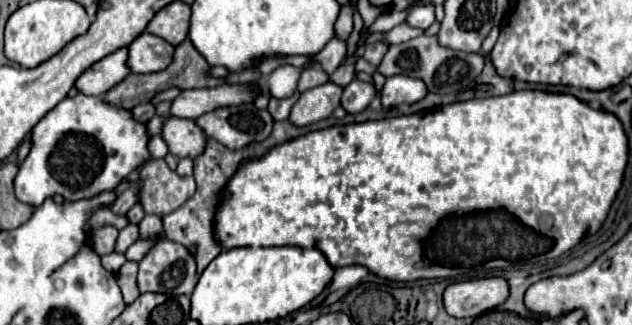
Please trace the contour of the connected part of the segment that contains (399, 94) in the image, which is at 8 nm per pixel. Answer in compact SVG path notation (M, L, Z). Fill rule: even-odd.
M390 76L382 88L382 106L392 108L398 104L414 104L420 102L428 94L426 84L422 80L410 76Z

